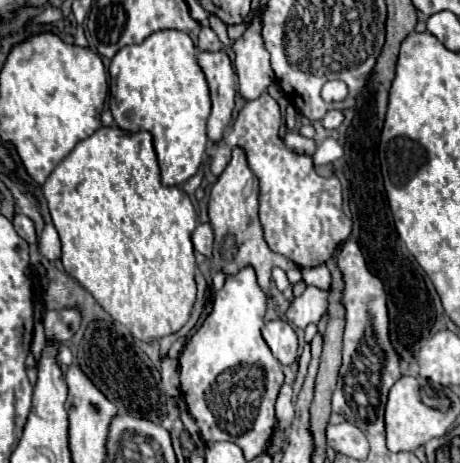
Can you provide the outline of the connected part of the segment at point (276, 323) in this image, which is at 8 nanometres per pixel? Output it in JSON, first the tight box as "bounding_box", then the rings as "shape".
{"bounding_box":[262,318,298,366],"shape":[[[280,318],[266,322],[262,328],[262,336],[264,336],[268,348],[272,350],[272,354],[280,360],[280,364],[288,366],[296,360],[298,338],[288,322],[284,322]]]}

